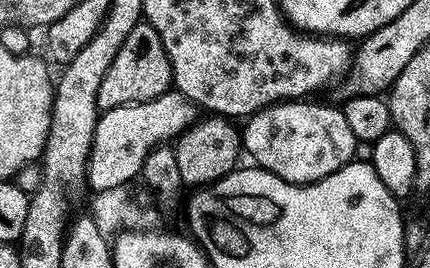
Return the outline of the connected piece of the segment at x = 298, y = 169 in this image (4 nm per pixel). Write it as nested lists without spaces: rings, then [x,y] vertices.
[[[307,99],[277,102],[247,117],[242,128],[242,148],[267,172],[291,184],[315,184],[334,174],[342,166],[353,163],[358,141],[343,111],[324,104],[308,104]]]

